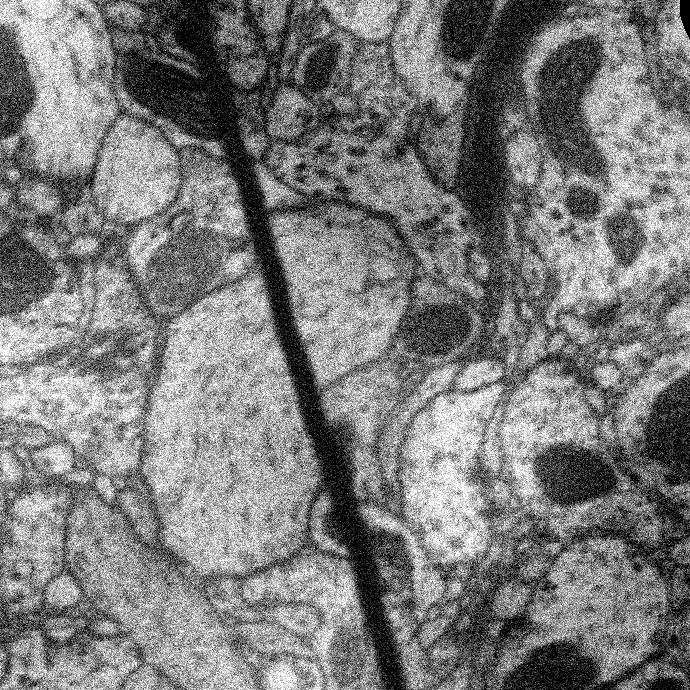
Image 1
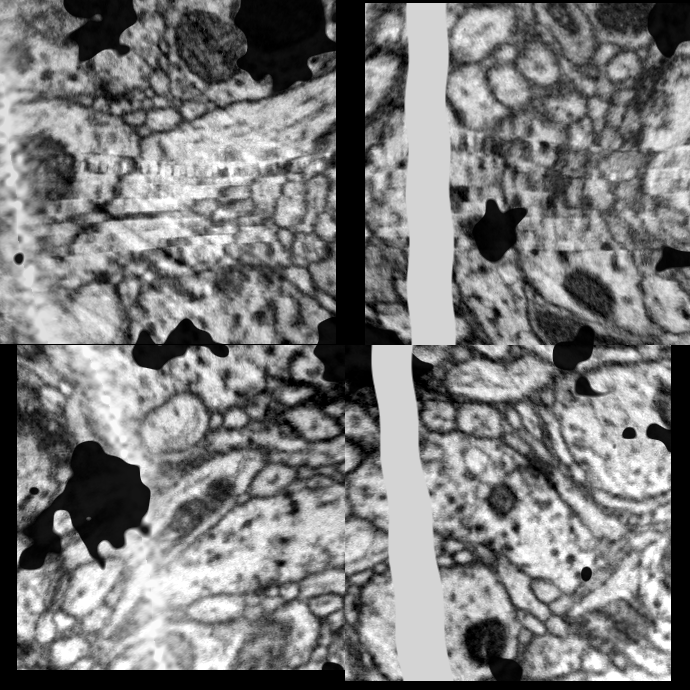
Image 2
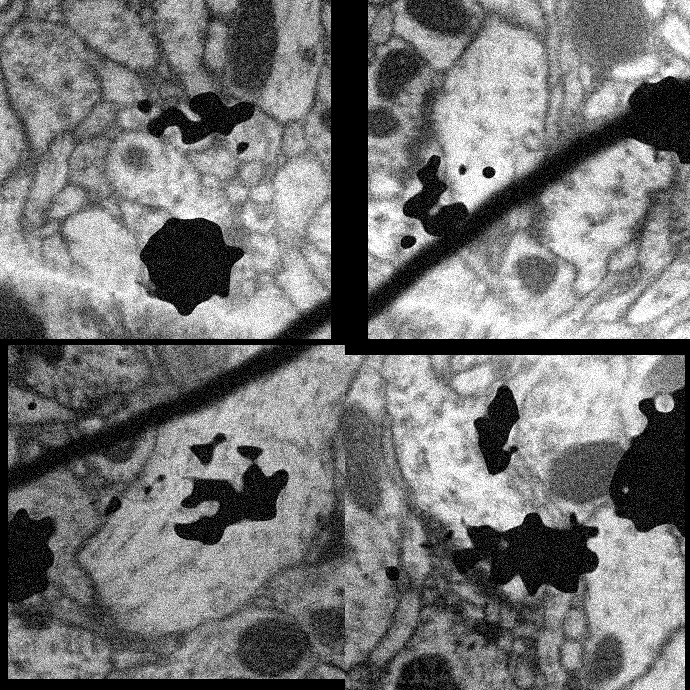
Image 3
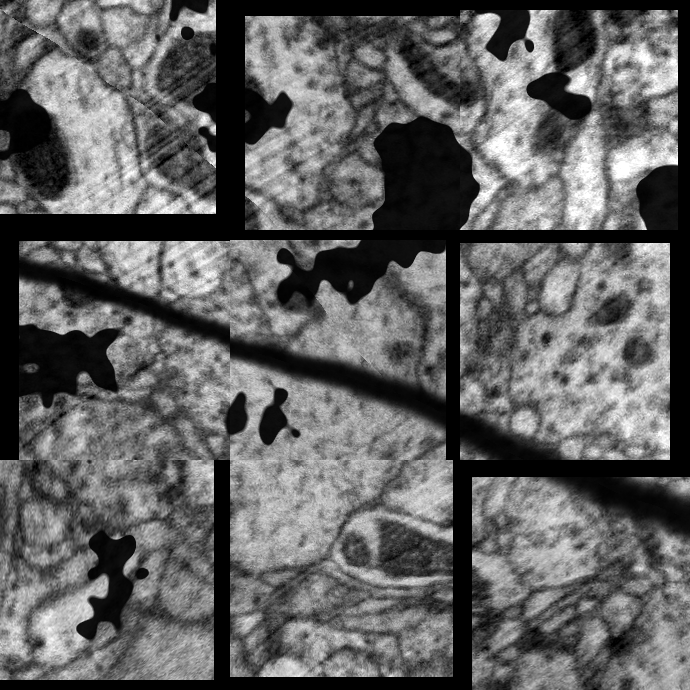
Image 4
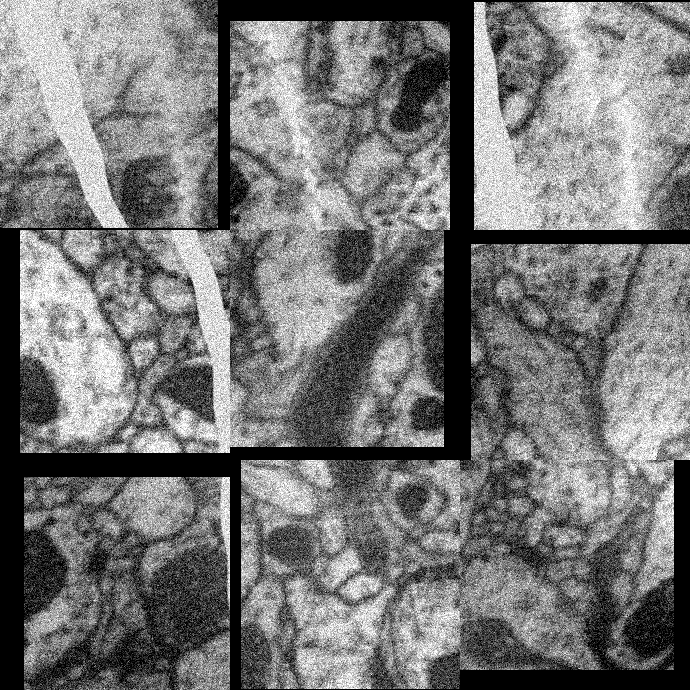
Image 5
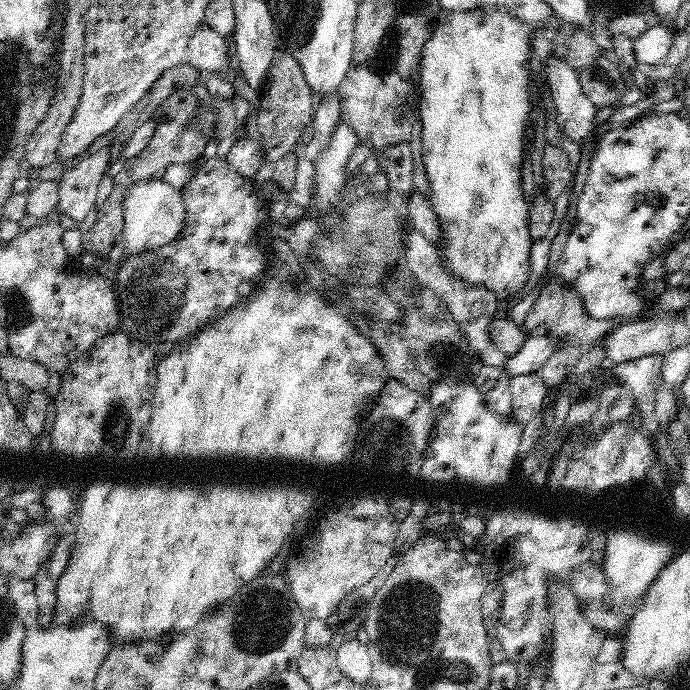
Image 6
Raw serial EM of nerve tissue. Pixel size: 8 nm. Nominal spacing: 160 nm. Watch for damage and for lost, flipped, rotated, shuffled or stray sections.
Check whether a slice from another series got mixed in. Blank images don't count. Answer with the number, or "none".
2

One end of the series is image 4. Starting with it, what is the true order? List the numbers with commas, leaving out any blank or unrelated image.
4, 1, 5, 3, 6

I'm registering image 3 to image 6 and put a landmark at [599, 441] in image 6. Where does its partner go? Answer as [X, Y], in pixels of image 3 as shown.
[566, 408]

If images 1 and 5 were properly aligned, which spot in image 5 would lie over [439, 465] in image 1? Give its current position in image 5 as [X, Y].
[337, 676]

